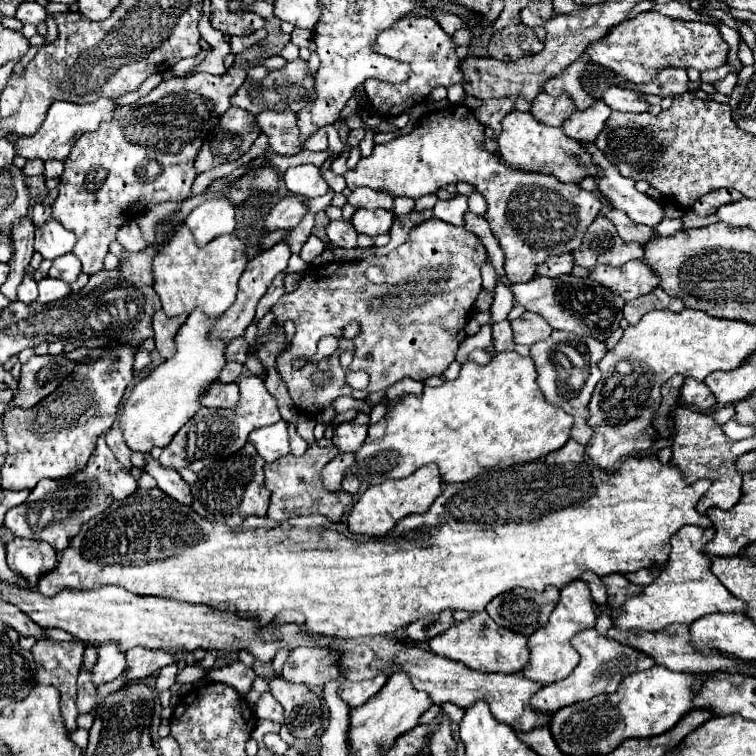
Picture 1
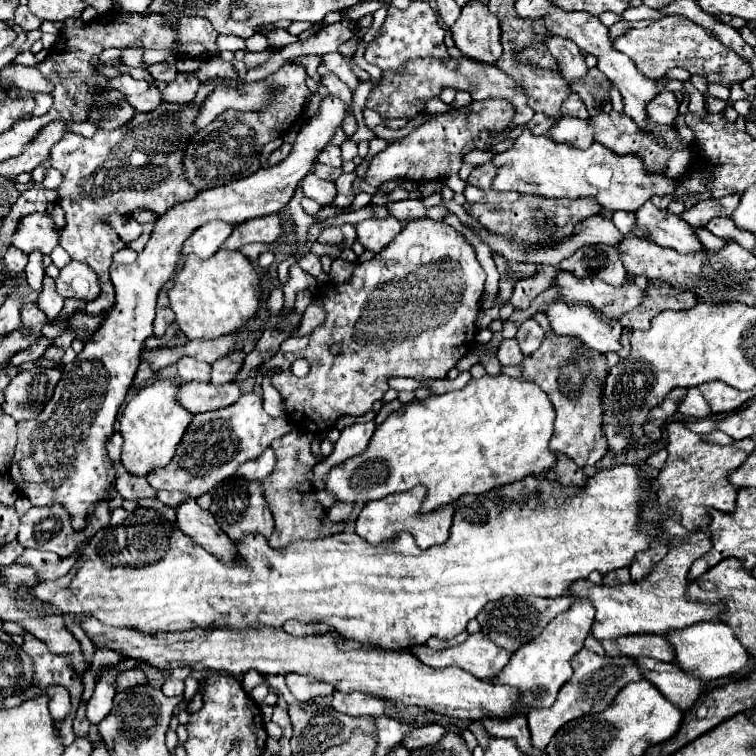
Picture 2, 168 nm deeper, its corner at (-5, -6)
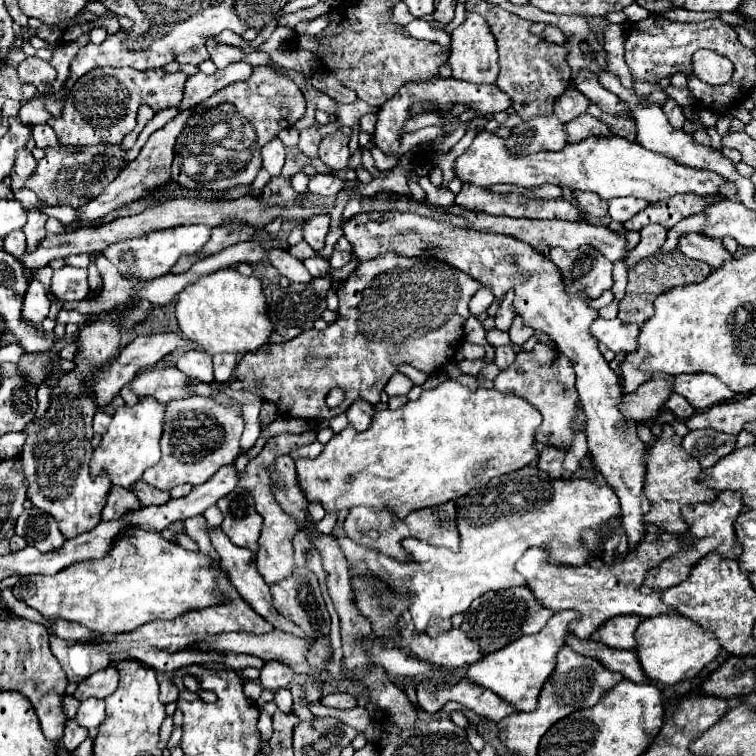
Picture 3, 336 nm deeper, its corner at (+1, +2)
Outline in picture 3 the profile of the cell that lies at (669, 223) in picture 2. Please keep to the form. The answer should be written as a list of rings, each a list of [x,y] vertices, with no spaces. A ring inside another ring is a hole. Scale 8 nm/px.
[[[686,233],[678,239],[678,249],[690,257],[708,263],[712,269],[718,269],[732,255],[722,247],[720,239],[706,239],[700,233]]]

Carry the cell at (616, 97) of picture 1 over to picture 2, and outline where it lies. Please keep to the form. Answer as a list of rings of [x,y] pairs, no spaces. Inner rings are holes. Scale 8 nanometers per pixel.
[[[662,91],[650,105],[648,115],[658,125],[676,125],[674,119],[678,115],[678,99],[672,91]]]

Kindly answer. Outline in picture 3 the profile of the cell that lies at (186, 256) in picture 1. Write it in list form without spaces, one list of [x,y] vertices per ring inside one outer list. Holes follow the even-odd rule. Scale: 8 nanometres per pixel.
[[[232,267],[200,275],[198,281],[186,285],[176,299],[176,319],[180,331],[208,355],[258,351],[272,333],[260,281],[256,277],[242,277]]]

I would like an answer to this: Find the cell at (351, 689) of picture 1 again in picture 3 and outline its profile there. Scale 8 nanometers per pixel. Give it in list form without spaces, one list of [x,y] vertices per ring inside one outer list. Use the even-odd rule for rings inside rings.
[[[330,693],[322,699],[322,705],[336,707],[336,709],[354,709],[358,705],[358,701],[350,693]]]

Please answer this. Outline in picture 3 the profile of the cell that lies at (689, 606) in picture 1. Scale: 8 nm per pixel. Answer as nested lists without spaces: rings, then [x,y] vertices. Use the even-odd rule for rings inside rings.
[[[648,525],[646,537],[642,539],[642,543],[634,551],[628,551],[628,555],[622,561],[614,563],[612,567],[592,569],[588,565],[582,565],[582,567],[548,565],[546,563],[548,557],[544,551],[528,549],[516,561],[516,569],[520,575],[524,575],[526,585],[534,591],[536,599],[544,607],[550,607],[554,611],[562,611],[562,609],[578,611],[582,615],[580,621],[574,621],[568,629],[570,629],[570,633],[574,633],[580,639],[590,639],[590,635],[594,631],[598,631],[598,627],[602,627],[606,621],[620,617],[620,615],[638,615],[638,617],[646,619],[646,617],[674,613],[674,607],[668,607],[662,603],[662,593],[658,589],[654,589],[650,593],[642,593],[642,585],[644,585],[646,573],[652,567],[656,567],[658,563],[676,555],[678,551],[682,551],[682,547],[684,547],[682,537],[684,535],[666,533],[656,525]]]

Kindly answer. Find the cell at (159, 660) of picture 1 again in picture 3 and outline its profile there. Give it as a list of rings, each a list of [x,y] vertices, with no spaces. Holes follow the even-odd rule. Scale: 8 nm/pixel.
[[[106,667],[106,669],[102,669],[102,671],[96,671],[94,675],[90,675],[88,679],[84,679],[80,685],[78,685],[78,689],[76,689],[76,697],[82,701],[82,699],[88,699],[88,697],[98,697],[98,699],[104,699],[104,697],[108,697],[116,687],[118,687],[118,679],[120,679],[120,675],[118,675],[118,671],[116,671],[116,667]]]

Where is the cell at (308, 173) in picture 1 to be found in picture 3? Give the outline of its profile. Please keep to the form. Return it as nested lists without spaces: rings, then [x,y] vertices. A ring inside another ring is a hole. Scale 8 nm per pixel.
[[[316,173],[314,177],[310,177],[308,189],[310,193],[318,195],[338,195],[338,191],[342,189],[342,179],[332,173]]]

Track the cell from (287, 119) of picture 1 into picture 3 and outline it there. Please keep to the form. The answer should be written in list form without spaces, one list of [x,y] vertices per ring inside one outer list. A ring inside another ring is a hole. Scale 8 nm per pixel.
[[[272,139],[270,143],[266,143],[262,147],[262,161],[264,161],[264,169],[270,175],[280,175],[280,169],[284,165],[284,155],[286,155],[286,147],[280,139]]]

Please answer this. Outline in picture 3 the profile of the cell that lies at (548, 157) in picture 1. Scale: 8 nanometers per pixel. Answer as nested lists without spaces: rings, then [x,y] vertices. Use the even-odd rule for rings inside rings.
[[[490,131],[478,133],[466,153],[458,157],[456,177],[478,187],[506,183],[534,189],[550,183],[558,187],[568,187],[572,191],[592,191],[604,201],[632,195],[646,199],[648,203],[662,201],[678,193],[696,193],[702,197],[716,195],[718,185],[724,181],[716,173],[686,167],[662,153],[650,151],[640,143],[628,141],[624,137],[590,137],[580,143],[566,145],[562,151],[540,151],[520,157],[516,153],[510,153],[504,145],[504,139]]]

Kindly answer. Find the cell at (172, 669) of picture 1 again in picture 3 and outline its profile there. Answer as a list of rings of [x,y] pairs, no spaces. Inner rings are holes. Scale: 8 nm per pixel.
[[[162,681],[160,683],[160,701],[162,703],[172,703],[178,699],[178,689],[172,681]]]

